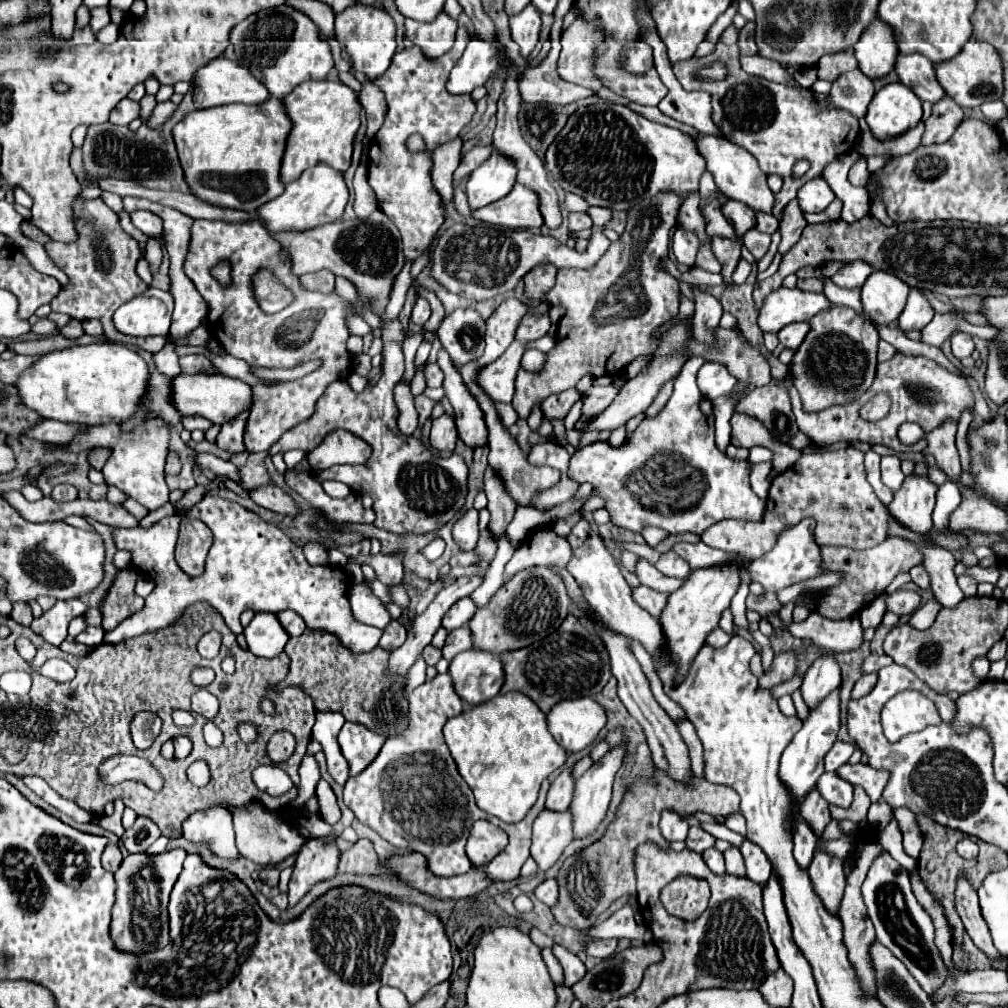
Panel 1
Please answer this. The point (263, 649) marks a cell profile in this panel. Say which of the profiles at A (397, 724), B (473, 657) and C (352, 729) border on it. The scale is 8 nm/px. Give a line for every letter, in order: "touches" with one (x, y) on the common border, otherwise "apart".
A: touches (285, 644)
B: apart
C: apart

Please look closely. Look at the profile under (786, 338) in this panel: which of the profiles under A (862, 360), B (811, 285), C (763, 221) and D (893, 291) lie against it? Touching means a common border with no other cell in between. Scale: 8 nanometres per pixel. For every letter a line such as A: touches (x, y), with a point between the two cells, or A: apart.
A: touches (805, 336)
B: apart
C: apart
D: apart

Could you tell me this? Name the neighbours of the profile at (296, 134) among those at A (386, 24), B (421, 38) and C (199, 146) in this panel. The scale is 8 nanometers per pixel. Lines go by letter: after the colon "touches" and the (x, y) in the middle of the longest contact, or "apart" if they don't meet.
A: apart
B: apart
C: touches (286, 141)

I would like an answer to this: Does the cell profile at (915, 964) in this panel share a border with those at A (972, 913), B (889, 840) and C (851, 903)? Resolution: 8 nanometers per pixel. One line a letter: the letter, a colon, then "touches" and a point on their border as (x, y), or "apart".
A: apart
B: touches (896, 860)
C: touches (863, 898)

